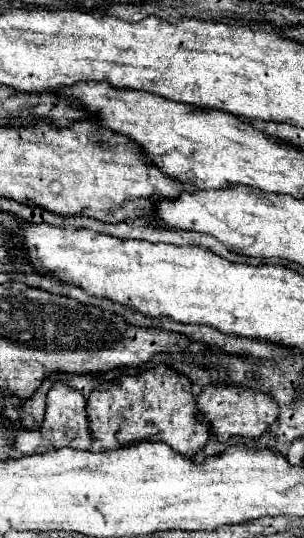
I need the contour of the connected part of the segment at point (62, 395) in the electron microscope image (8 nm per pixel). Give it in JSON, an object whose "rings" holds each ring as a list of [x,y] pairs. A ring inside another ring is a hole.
{"rings":[[[57,381],[47,395],[47,415],[41,425],[43,439],[53,447],[73,447],[73,449],[91,449],[89,419],[85,411],[85,397],[65,383]]]}

